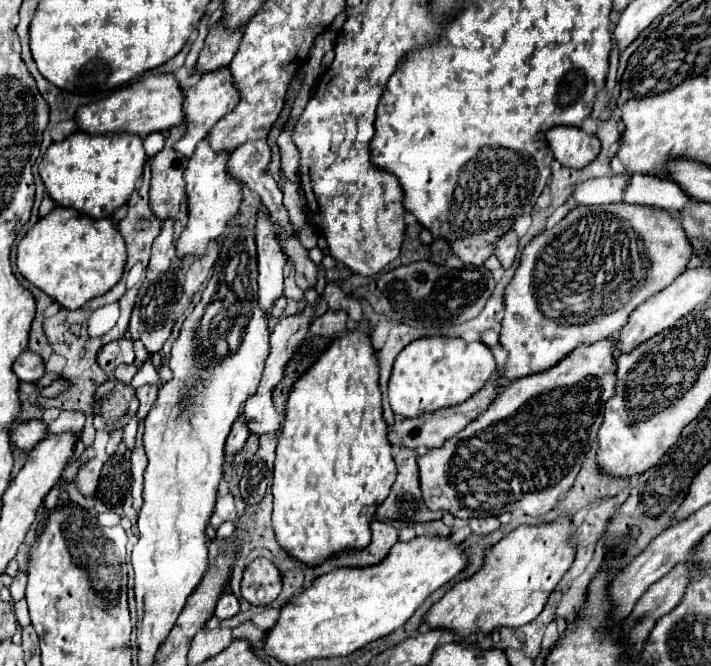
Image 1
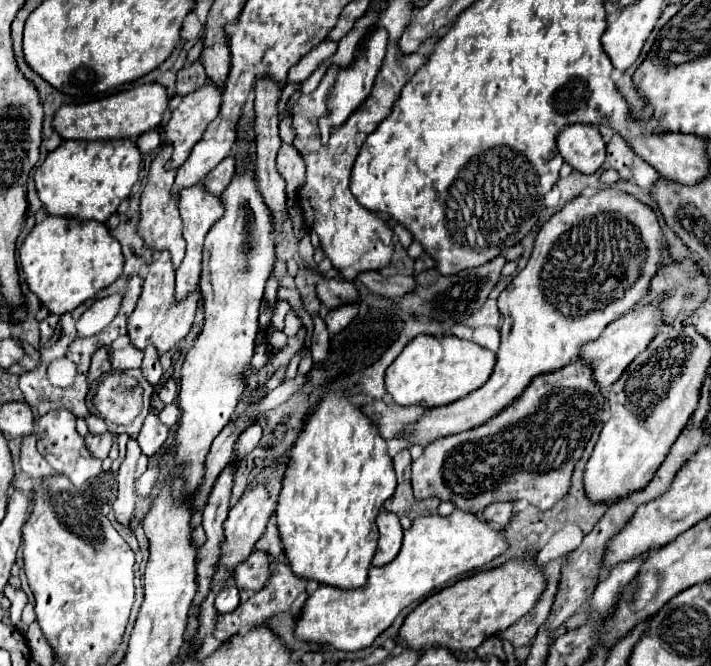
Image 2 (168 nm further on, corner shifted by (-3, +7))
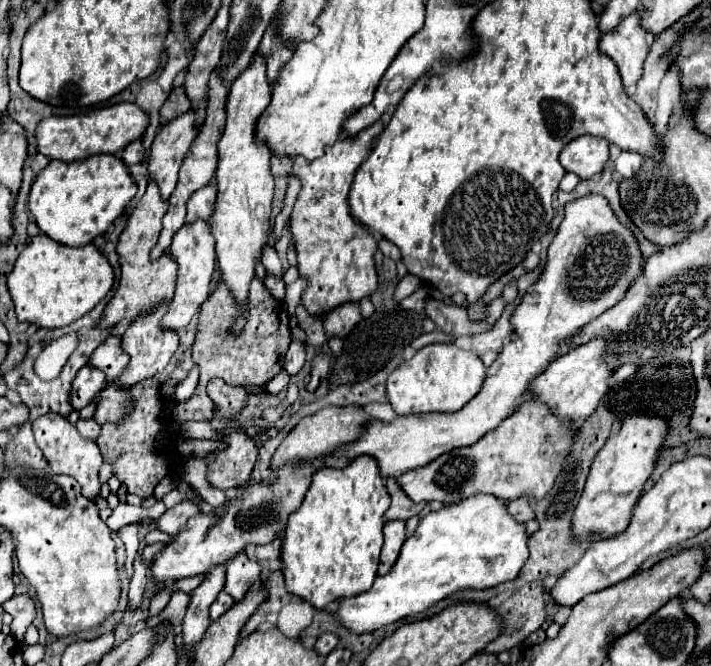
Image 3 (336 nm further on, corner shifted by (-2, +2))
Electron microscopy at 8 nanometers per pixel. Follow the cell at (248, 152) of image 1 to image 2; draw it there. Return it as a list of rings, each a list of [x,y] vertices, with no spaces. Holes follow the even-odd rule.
[[[228,156],[226,160],[222,160],[222,162],[204,178],[202,184],[208,188],[210,194],[220,196],[222,190],[230,184],[234,172],[236,172],[236,160],[234,160],[232,156]]]

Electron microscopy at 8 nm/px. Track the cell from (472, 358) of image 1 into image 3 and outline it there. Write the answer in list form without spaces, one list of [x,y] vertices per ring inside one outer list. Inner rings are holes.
[[[437,343],[419,349],[409,361],[401,363],[387,377],[387,395],[397,415],[457,411],[465,407],[483,387],[487,367],[475,351],[459,349],[453,343]]]

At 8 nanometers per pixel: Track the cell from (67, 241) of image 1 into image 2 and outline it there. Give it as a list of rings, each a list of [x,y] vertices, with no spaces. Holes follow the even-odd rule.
[[[48,216],[44,222],[36,224],[32,232],[26,236],[22,248],[20,248],[20,264],[26,278],[28,288],[38,296],[40,304],[50,314],[66,314],[84,304],[86,300],[94,298],[102,288],[110,286],[120,274],[124,266],[124,256],[120,250],[118,240],[112,238],[108,228],[98,222],[78,222],[70,218],[56,218]]]

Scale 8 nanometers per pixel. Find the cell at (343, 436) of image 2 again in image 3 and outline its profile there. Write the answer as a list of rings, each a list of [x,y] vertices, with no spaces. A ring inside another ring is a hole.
[[[359,455],[345,467],[317,469],[301,507],[289,515],[283,535],[281,561],[289,593],[303,597],[315,609],[325,609],[339,597],[365,593],[377,575],[383,513],[389,503],[379,463],[369,455]]]

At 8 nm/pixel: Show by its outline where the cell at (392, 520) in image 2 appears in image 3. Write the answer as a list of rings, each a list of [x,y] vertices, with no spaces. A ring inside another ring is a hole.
[[[387,521],[383,525],[383,535],[385,535],[385,543],[383,543],[383,551],[381,551],[379,575],[389,573],[389,569],[397,561],[401,545],[407,539],[407,535],[405,535],[405,521]]]

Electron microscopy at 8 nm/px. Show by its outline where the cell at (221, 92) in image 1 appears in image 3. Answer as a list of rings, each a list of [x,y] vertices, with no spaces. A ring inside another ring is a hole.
[[[189,109],[175,121],[169,121],[161,127],[159,135],[151,145],[149,157],[149,177],[159,185],[161,195],[169,197],[177,185],[179,169],[189,153],[193,141],[199,135],[199,127],[195,125],[195,111]]]

